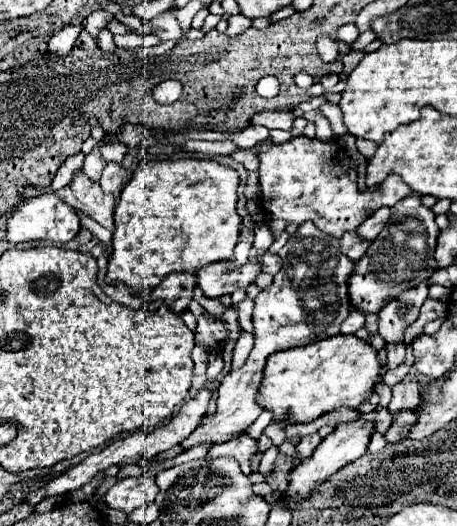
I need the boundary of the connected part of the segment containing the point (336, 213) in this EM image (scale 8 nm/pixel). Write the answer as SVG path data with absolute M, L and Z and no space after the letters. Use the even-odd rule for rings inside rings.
M297 137L283 145L273 145L271 141L265 141L255 147L259 151L259 185L261 185L261 207L269 217L269 227L275 237L279 237L289 223L315 223L317 229L331 237L341 237L347 231L355 231L367 217L371 217L381 207L393 207L397 201L401 201L405 195L411 195L409 187L405 187L403 179L397 179L397 175L389 175L389 179L379 185L377 191L359 191L357 189L357 171L353 167L355 161L341 149L337 149L335 141L319 141L319 139L307 139ZM337 167L351 167L351 171L345 171L339 175Z

